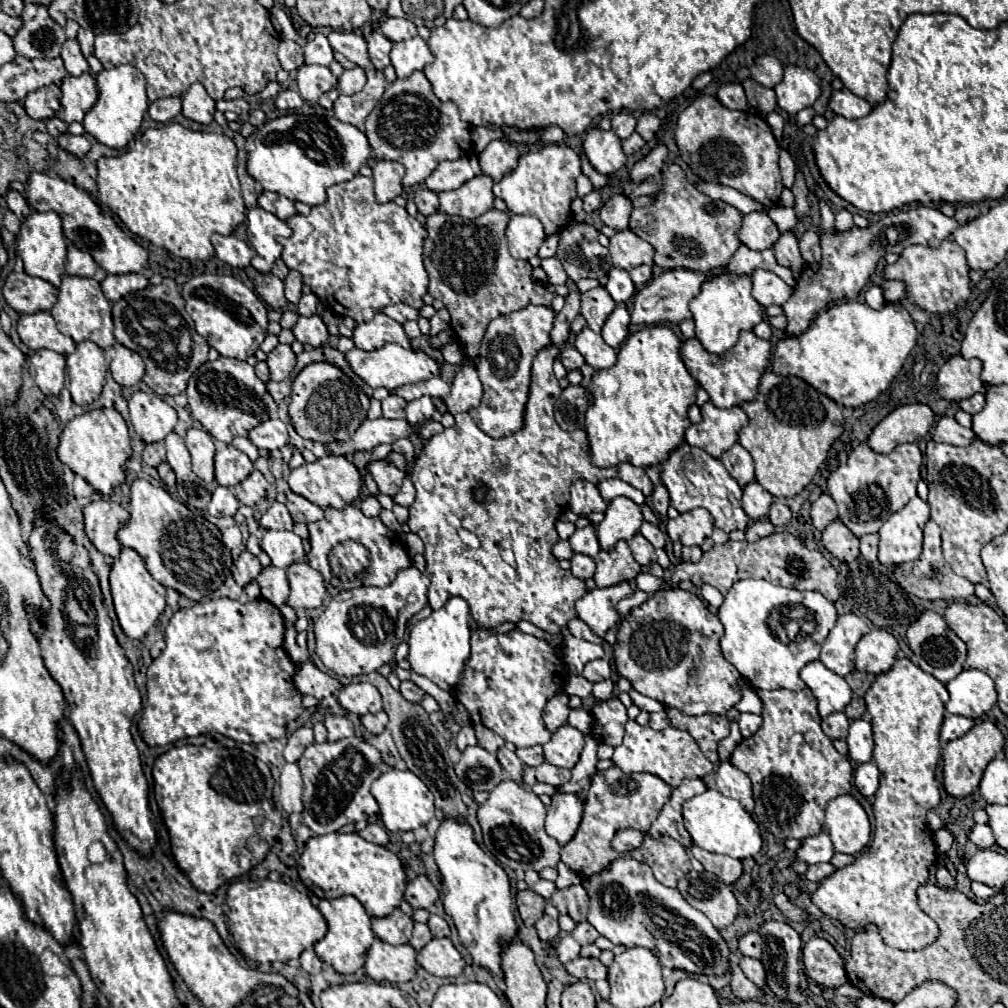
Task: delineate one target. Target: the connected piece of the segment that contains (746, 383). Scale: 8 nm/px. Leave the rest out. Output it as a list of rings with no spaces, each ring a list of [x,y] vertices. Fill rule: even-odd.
[[[741,332],[739,342],[729,348],[727,352],[715,356],[707,352],[697,338],[687,338],[681,342],[681,356],[691,372],[691,376],[697,380],[697,384],[709,394],[709,402],[717,408],[731,408],[739,406],[741,402],[753,400],[757,394],[759,378],[765,372],[771,356],[771,344],[767,340],[757,338],[753,332]]]

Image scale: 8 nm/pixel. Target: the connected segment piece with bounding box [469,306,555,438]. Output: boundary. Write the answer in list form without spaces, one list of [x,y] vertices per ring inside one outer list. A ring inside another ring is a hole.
[[[527,306],[507,316],[499,316],[487,326],[477,360],[477,372],[483,382],[483,400],[477,408],[469,410],[475,424],[479,424],[479,428],[487,432],[487,436],[513,436],[523,428],[531,384],[531,364],[539,348],[545,348],[549,344],[553,322],[555,314],[551,308]]]

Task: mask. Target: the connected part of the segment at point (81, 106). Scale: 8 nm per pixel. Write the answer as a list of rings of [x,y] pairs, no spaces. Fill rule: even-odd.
[[[85,72],[83,76],[69,76],[61,82],[61,110],[59,110],[59,118],[67,124],[71,122],[81,122],[83,116],[91,110],[91,104],[95,104],[97,100],[97,86],[95,80],[91,78],[89,72]]]

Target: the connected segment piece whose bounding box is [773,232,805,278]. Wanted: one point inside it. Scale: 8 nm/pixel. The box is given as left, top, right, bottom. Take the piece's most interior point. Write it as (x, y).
(786, 248)

